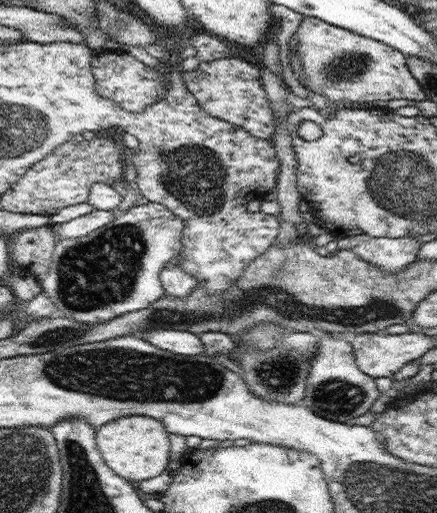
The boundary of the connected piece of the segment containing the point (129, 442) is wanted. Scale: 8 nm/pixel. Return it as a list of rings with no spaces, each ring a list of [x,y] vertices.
[[[143,415],[125,416],[96,429],[96,444],[102,459],[115,473],[125,480],[138,483],[155,478],[168,468],[170,462],[170,433],[156,418]]]

